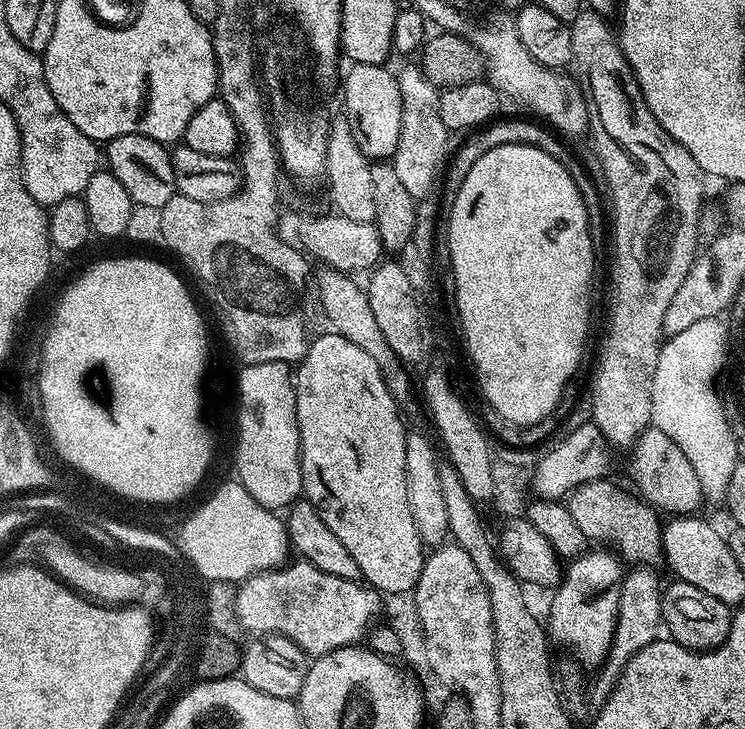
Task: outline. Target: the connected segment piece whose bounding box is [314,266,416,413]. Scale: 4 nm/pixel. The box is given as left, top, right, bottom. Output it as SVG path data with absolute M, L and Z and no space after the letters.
M327 266L320 269L322 269L321 272L317 276L315 273L314 276L314 288L318 293L320 307L327 323L329 320L332 323L329 325L339 336L344 336L350 342L354 342L354 346L366 350L366 354L370 354L370 358L374 358L374 362L378 362L378 370L386 382L386 390L390 390L390 394L396 399L397 405L405 413L414 411L416 400L412 397L412 384L406 372L408 370L382 336L377 319L374 318L373 311L370 308L367 291L361 285L359 288L352 281L355 279L347 272L340 272L336 268Z

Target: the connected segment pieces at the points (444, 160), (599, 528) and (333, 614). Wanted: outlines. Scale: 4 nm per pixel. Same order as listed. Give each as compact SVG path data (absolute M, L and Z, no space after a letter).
M412 62L405 64L408 65L396 76L398 90L402 94L402 134L398 134L398 146L390 157L390 163L394 170L398 170L398 179L406 185L406 190L410 190L417 202L424 202L427 196L435 192L437 195L441 187L450 159L450 133L446 126L442 126L442 114L438 110L441 89L426 78L423 68Z
M605 478L573 488L566 497L571 517L575 519L576 525L585 534L588 542L595 542L600 546L611 545L621 561L632 566L655 565L655 560L659 561L664 551L662 520L659 520L661 517L657 509L639 495L631 491L623 492L610 481L611 479Z
M303 558L293 559L281 567L270 569L269 572L258 572L255 576L249 576L237 588L240 589L236 592L234 616L245 633L285 636L294 641L309 658L359 645L369 635L376 620L375 616L380 616L382 612L382 596L375 588L360 580L334 578L334 574L318 570L318 566Z

